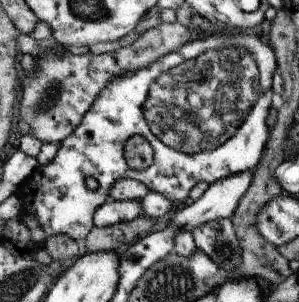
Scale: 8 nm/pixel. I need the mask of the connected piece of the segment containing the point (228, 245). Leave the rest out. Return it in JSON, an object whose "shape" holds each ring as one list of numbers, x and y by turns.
{"shape":[[215,219,192,230,197,248,211,257,217,266,235,269,242,262,242,248,238,243,230,219]]}

